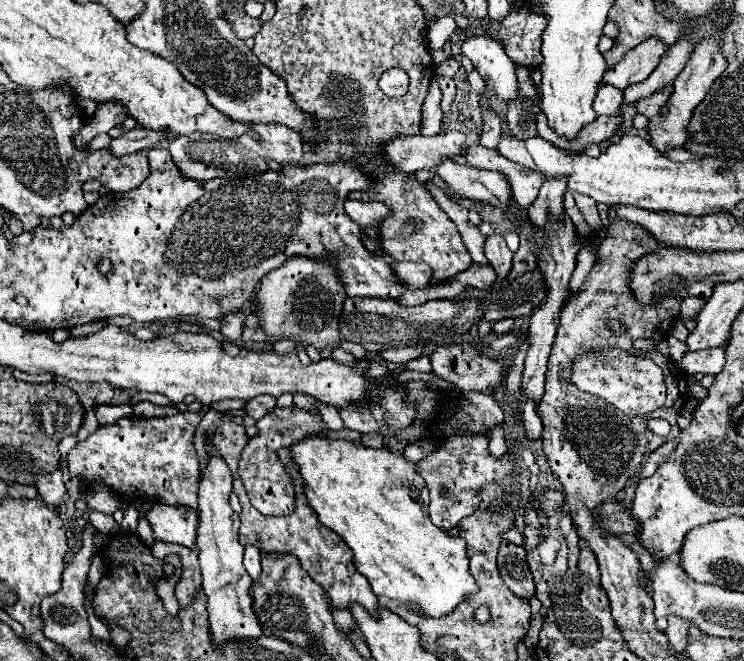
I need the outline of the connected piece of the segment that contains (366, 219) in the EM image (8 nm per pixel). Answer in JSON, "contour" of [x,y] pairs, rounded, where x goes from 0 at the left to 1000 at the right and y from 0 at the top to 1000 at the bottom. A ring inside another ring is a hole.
{"contour":[[[472,301],[464,304],[464,319],[472,328],[472,334],[477,334],[485,346],[496,346],[526,325],[526,316],[515,307],[472,304]]]}

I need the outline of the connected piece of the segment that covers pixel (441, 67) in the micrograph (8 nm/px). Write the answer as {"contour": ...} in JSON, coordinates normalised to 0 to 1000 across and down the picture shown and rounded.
{"contour":[[[606,86],[606,89],[595,92],[595,95],[590,95],[590,98],[585,101],[585,110],[587,110],[587,113],[598,113],[598,116],[609,116],[609,113],[614,110],[614,104],[617,104],[617,95]]]}

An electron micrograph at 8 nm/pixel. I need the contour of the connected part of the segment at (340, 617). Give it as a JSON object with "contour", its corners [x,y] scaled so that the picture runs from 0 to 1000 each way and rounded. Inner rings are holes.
{"contour":[[[448,921],[448,933],[450,933],[450,943],[469,961],[469,955],[472,955],[472,946],[474,946],[474,933],[472,933],[472,927],[466,927],[466,924],[456,924],[456,921]]]}

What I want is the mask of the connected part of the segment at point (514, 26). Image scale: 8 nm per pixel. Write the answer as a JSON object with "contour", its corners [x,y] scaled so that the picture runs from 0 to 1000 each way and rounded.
{"contour":[[[700,11],[700,14],[687,17],[673,35],[657,32],[649,38],[638,38],[638,41],[630,41],[622,53],[636,56],[636,53],[660,50],[673,59],[690,95],[719,101],[730,92],[727,50],[730,50],[733,35],[735,29],[730,23],[722,23],[711,11]]]}

